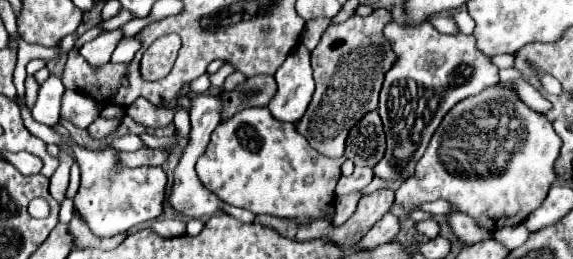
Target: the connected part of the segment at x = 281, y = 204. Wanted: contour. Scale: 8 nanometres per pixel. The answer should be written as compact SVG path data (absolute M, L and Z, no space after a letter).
M247 108L231 118L231 124L219 124L205 154L197 162L197 176L207 190L217 194L223 202L251 210L253 214L271 214L277 218L295 220L297 224L309 224L317 218L333 220L335 184L341 176L343 158L327 158L313 150L307 140L295 130L295 124L279 122L271 116L269 108Z

